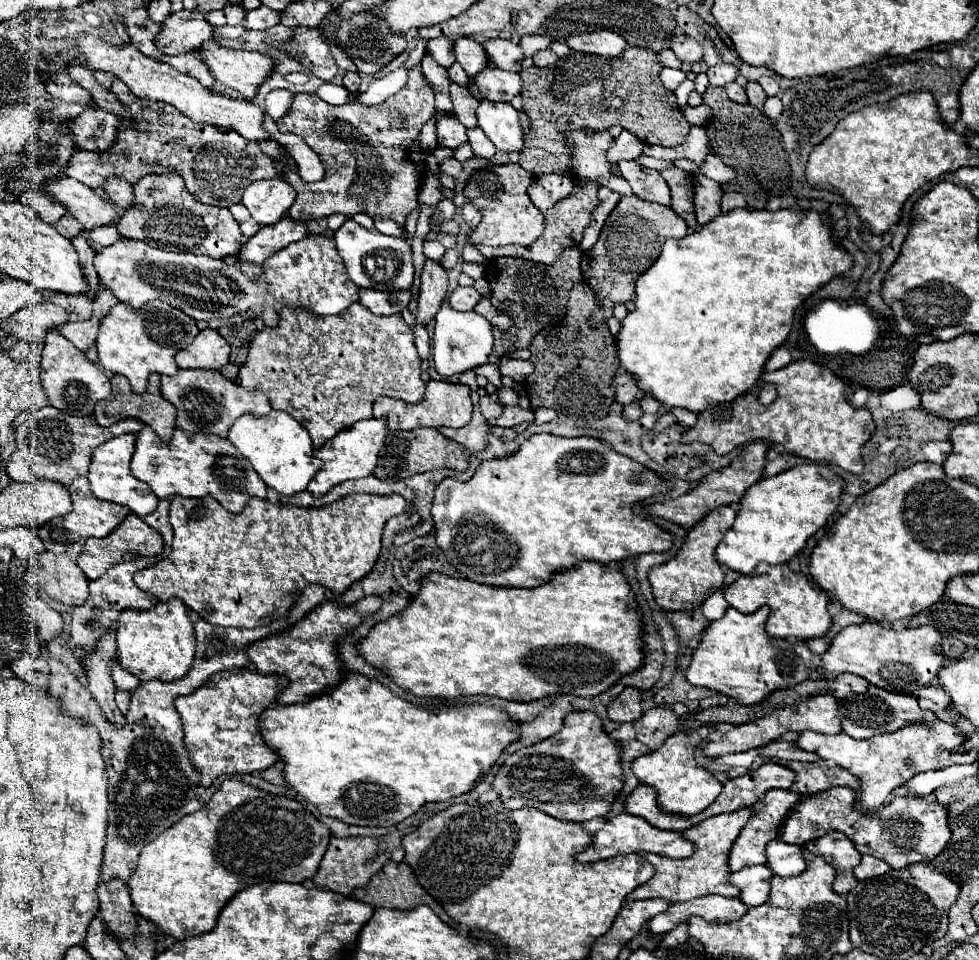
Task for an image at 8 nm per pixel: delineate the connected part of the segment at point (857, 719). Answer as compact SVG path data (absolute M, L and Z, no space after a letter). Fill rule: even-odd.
M840 674L834 680L824 680L826 692L834 694L840 704L840 722L842 732L846 732L852 738L872 738L886 732L896 732L908 724L916 722L934 722L936 714L930 710L922 710L918 706L918 700L912 694L902 692L888 692L884 688L876 688L868 680L854 676L854 674Z

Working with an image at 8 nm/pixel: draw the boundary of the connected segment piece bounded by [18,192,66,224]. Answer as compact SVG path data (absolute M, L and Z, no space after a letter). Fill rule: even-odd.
M24 192L18 196L18 200L26 206L30 206L48 224L56 224L66 214L66 208L62 208L60 202L52 200L44 192Z

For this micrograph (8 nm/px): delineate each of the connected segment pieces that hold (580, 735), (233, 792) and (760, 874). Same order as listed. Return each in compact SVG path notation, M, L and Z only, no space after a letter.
M570 712L564 718L564 726L558 734L510 754L506 762L498 768L492 790L500 796L506 810L538 808L544 814L564 822L584 822L610 812L612 800L622 788L622 782L624 774L620 768L620 744L608 738L608 734L602 730L600 718L592 716L592 712Z
M222 784L202 810L180 818L176 824L144 846L138 858L138 866L126 884L132 904L142 918L150 920L160 932L174 936L176 940L184 940L188 936L202 936L210 932L224 904L232 900L242 888L250 888L262 882L304 882L312 878L318 872L328 842L328 828L320 824L300 802L284 796L272 796L248 784Z
M748 866L730 874L730 884L740 888L740 900L752 908L764 904L768 898L768 880L772 878L772 870L768 866Z

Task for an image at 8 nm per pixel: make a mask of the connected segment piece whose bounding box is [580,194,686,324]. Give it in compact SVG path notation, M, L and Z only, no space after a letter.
M622 196L612 214L608 216L598 242L594 248L584 252L584 260L580 264L584 280L602 300L602 310L592 316L592 324L606 322L612 316L612 306L618 302L630 302L634 298L634 282L640 272L648 270L662 252L666 238L684 238L686 236L686 222L678 216L670 206L646 202L632 196Z

